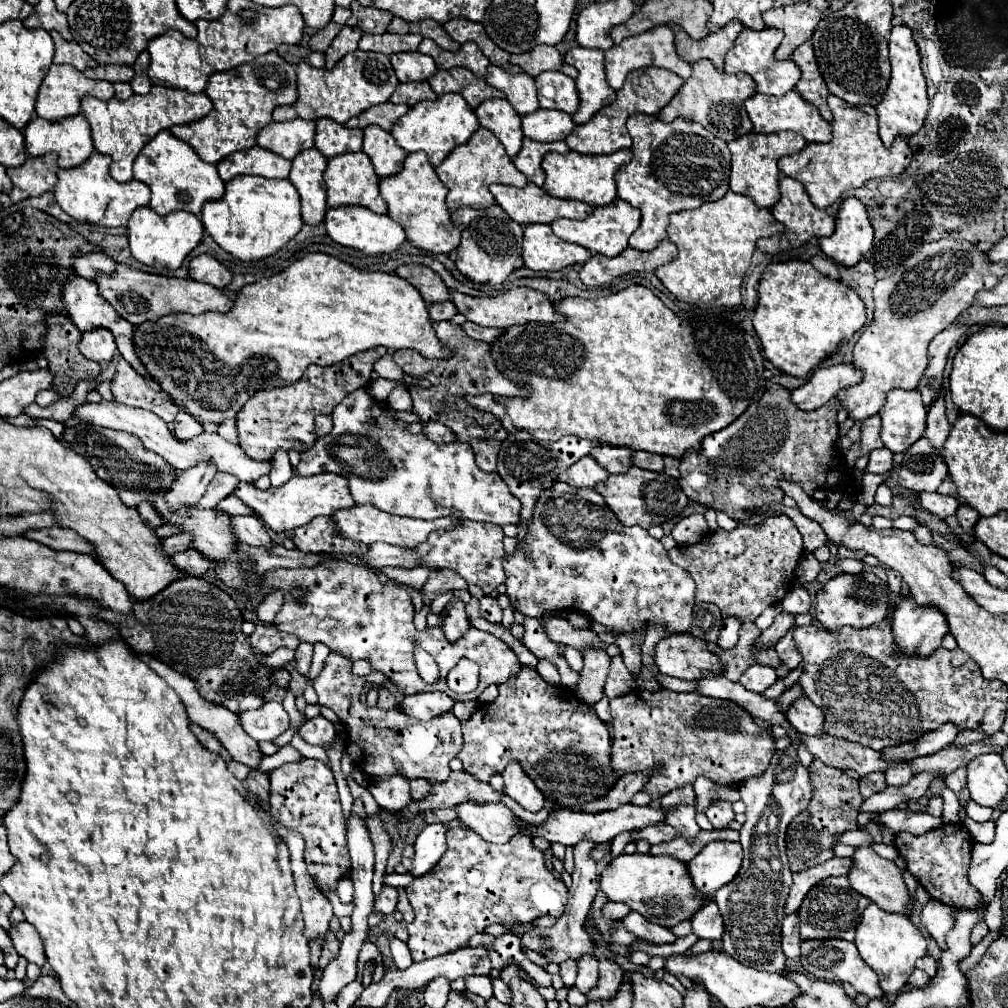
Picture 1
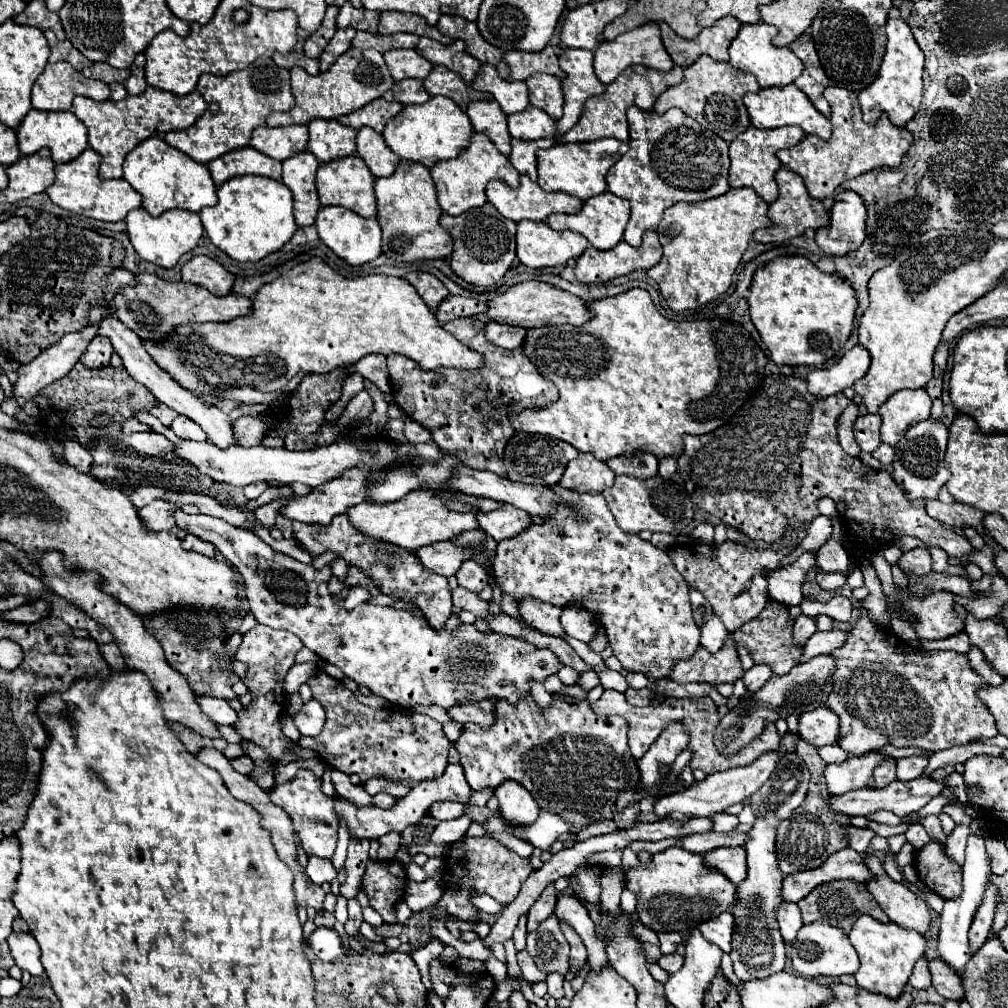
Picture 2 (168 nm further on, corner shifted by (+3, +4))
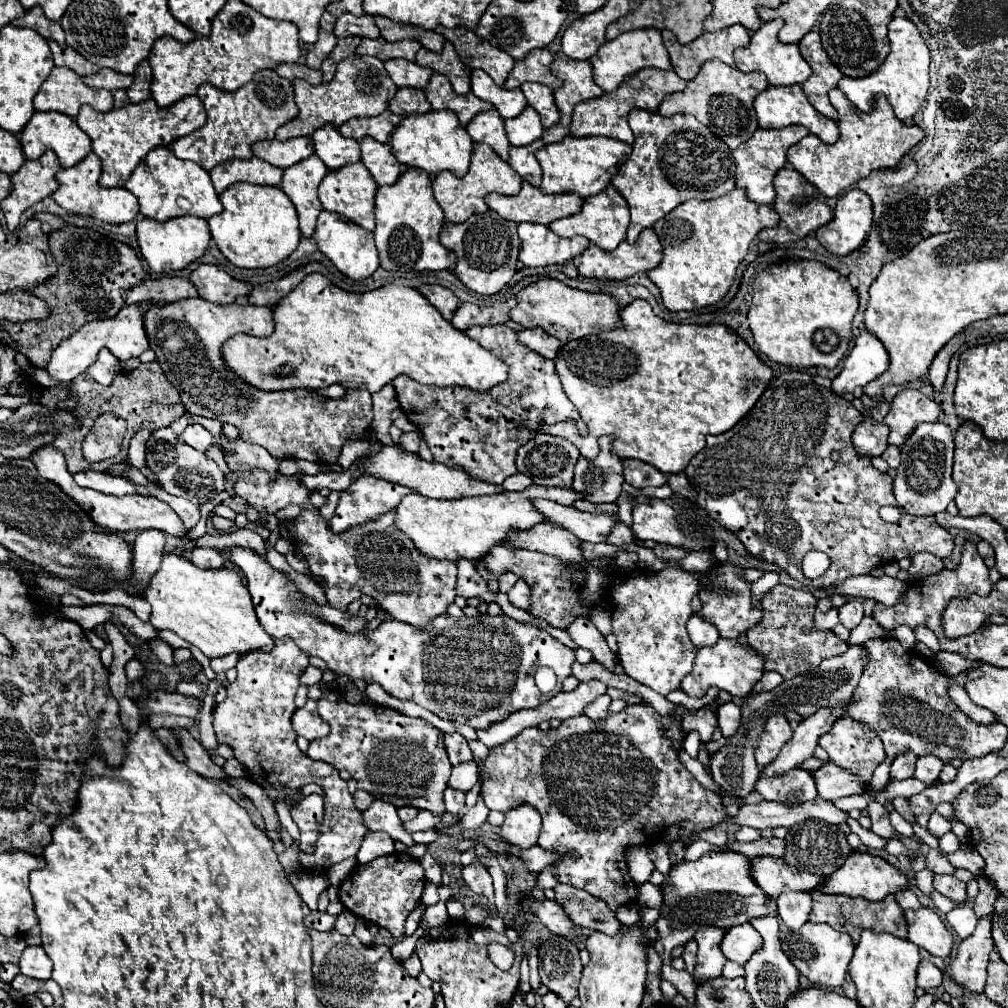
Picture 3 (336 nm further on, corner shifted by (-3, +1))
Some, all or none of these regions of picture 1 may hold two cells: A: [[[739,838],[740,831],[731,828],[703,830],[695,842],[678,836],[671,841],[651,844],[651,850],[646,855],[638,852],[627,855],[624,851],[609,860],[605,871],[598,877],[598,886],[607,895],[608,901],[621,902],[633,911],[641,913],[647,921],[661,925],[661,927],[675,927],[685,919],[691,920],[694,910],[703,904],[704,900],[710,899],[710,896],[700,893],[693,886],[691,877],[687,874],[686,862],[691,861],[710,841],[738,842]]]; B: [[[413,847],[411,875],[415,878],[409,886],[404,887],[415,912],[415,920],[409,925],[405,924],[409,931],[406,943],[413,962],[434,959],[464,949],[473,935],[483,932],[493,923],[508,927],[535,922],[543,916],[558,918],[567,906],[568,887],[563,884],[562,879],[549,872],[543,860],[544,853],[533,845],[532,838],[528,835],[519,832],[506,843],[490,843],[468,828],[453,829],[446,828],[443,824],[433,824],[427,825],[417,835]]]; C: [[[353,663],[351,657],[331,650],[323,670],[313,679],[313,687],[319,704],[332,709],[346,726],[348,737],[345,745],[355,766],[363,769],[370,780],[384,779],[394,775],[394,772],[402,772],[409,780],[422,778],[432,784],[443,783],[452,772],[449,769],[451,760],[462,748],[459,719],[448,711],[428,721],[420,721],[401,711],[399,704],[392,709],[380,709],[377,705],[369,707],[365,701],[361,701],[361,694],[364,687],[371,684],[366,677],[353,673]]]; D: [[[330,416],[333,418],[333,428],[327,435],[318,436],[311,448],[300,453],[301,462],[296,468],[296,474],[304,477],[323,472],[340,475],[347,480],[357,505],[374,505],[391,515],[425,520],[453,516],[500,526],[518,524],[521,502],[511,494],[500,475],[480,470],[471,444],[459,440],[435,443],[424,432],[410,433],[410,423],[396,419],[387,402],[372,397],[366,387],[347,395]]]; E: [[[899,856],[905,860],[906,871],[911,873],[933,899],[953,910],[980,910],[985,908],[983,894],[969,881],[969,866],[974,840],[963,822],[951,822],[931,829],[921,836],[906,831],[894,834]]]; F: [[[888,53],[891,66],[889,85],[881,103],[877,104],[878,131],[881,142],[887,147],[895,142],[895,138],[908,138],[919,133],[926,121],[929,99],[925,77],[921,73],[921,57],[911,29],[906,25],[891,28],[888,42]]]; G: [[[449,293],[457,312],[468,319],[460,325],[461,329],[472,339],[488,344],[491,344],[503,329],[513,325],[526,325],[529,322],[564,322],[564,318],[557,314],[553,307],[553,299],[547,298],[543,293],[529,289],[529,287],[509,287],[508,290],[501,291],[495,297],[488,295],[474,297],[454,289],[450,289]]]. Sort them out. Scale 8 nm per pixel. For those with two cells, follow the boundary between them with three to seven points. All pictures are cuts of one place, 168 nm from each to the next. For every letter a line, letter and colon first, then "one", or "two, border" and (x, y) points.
A: two, border (649, 854), (669, 854), (685, 863)
B: two, border (447, 828), (445, 832), (446, 849), (429, 870), (415, 878)
C: one
D: one
E: one
F: one
G: two, border (468, 320), (482, 326), (495, 327), (501, 330)

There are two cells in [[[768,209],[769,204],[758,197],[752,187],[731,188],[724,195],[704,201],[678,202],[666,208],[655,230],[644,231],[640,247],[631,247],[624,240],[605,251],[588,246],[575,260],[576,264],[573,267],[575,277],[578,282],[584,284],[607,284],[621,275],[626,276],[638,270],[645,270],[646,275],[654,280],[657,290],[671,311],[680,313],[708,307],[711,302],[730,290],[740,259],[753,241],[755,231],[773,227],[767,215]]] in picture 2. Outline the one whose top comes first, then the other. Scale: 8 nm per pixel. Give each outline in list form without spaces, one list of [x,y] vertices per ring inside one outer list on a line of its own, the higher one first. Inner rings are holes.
[[[752,187],[731,188],[724,195],[713,199],[694,203],[678,202],[666,208],[660,223],[655,228],[663,250],[662,259],[654,267],[645,271],[646,275],[654,280],[657,290],[666,300],[666,305],[671,311],[680,313],[708,307],[711,302],[730,290],[740,259],[753,241],[755,231],[760,228],[773,227],[767,215],[768,209],[769,204],[758,197]]]
[[[644,231],[642,244],[640,247],[631,247],[626,241],[622,240],[612,249],[602,251],[588,246],[576,259],[574,268],[575,277],[578,282],[584,284],[607,284],[616,277],[629,275],[638,270],[647,270],[654,267],[662,259],[663,250],[657,231]]]

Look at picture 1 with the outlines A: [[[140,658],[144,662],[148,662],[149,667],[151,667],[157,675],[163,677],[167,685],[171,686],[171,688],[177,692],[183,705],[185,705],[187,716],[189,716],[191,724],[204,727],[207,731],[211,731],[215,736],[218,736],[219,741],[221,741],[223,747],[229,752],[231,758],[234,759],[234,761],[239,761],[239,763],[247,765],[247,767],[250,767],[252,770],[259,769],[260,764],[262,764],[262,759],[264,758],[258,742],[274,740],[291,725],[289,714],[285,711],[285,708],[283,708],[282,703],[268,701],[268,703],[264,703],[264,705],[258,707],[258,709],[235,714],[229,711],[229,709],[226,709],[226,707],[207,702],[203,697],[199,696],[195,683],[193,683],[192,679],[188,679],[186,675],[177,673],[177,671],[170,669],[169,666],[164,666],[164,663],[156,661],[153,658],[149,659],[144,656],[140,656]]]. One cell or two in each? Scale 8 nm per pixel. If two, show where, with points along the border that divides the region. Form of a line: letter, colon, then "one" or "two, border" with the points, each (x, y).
A: two, border (237, 714), (236, 716), (242, 728), (258, 741)

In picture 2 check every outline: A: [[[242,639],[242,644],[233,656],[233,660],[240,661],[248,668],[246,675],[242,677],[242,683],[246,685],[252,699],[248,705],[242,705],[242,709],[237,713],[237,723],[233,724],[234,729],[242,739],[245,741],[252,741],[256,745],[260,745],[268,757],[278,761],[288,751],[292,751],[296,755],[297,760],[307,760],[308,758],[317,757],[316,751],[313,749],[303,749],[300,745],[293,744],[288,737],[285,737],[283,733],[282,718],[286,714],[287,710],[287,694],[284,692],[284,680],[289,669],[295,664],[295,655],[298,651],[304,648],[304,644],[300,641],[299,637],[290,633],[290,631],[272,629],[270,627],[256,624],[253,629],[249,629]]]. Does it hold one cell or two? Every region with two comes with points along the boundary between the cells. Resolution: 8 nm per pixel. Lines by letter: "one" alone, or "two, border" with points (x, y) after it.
A: one

